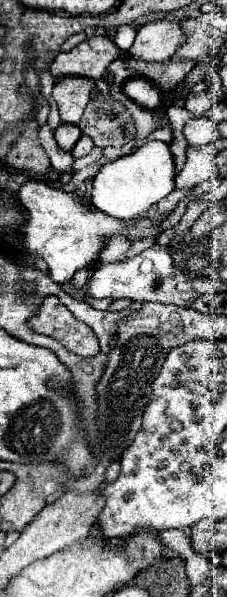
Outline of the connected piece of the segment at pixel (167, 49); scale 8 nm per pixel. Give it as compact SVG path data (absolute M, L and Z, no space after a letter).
M150 21L138 29L136 41L128 53L142 61L166 61L182 41L184 37L176 21Z

